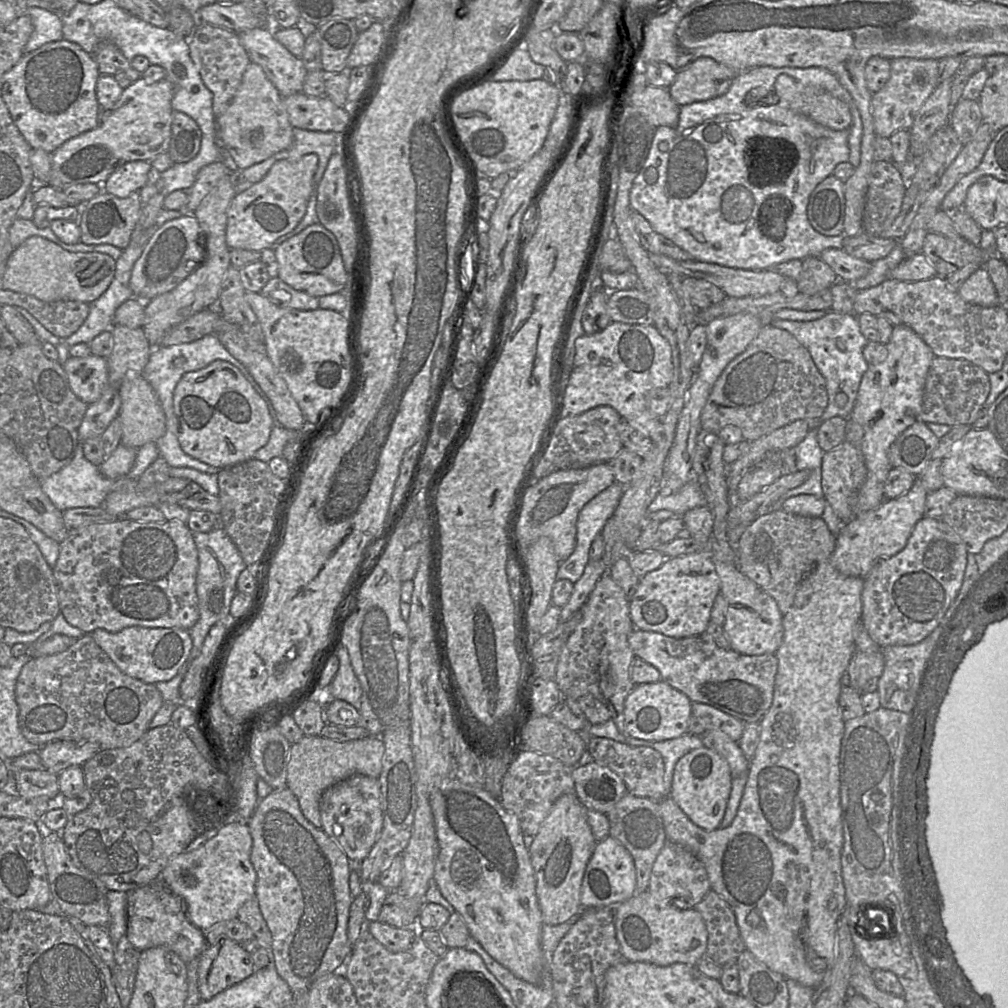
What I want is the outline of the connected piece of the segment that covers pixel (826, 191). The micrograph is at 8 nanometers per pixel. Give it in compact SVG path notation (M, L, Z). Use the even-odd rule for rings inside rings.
M830 175L812 191L807 217L811 226L825 236L841 236L844 232L844 182Z

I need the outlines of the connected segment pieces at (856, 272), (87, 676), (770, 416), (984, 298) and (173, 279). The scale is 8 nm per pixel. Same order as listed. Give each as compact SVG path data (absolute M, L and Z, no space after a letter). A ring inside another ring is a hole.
M827 248L819 257L833 269L839 281L847 283L854 283L867 275L872 266L872 263L868 261L850 256L843 248Z
M90 634L61 653L32 658L21 670L15 694L21 733L30 743L41 747L53 741L95 742L101 750L128 747L148 731L151 720L164 704L155 684L121 672Z
M763 325L747 348L737 355L716 380L701 411L701 429L717 433L727 425L741 429L744 440L751 442L796 420L819 419L828 404L826 381L809 351L788 331Z
M985 267L978 268L961 285L958 294L967 303L982 307L998 306L998 295Z
M193 213L165 222L145 245L131 271L129 286L133 297L146 302L174 289L205 259L202 230Z

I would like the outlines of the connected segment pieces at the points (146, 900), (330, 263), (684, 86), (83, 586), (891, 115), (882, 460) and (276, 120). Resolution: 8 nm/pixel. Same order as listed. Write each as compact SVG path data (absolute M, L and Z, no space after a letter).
M143 886L127 891L127 931L126 936L131 945L142 952L154 947L165 947L176 953L187 964L199 958L206 947L204 931L193 925L185 913L167 913L157 899L153 887Z
M320 223L307 226L298 234L281 243L274 254L278 263L278 276L295 290L315 297L341 291L347 282L339 245L335 236Z
M700 57L677 73L669 93L679 106L706 101L725 94L741 71Z
M124 516L107 523L92 523L69 529L67 537L60 543L59 557L52 570L57 584L60 611L66 621L84 633L91 633L98 628L115 633L130 626L182 628L185 630L193 627L199 619L198 597L196 594L197 569L198 551L193 539L193 533L187 524L181 521L138 522L127 519L126 516Z
M909 57L894 58L891 60L890 78L884 87L873 93L871 99L871 114L875 135L890 138L899 130L908 130L915 115L933 93L939 84L938 60L916 59Z
M906 325L893 326L886 347L886 359L879 364L869 365L864 374L854 407L847 418L861 424L864 429L862 452L867 475L855 499L855 516L876 509L885 500L884 484L893 468L889 458L890 448L903 431L921 421L926 378L935 357L926 342Z
M254 62L247 66L242 81L229 106L216 118L218 140L225 148L226 163L242 171L277 152L289 149L294 142L283 97L268 79L262 67Z

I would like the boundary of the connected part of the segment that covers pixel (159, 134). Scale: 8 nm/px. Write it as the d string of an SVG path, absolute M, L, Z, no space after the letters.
M142 76L135 81L133 84L128 86L123 90L122 95L118 99L118 101L113 105L111 109L103 109L99 114L99 124L92 130L86 131L72 139L69 139L64 144L59 146L53 153L51 153L51 174L48 185L57 188L57 189L64 189L68 186L75 185L75 184L86 184L86 183L93 183L98 185L103 185L104 190L104 183L107 178L120 166L123 164L130 162L130 161L149 161L151 162L156 156L159 154L165 153L168 151L170 145L170 138L171 138L171 125L172 125L172 115L173 115L173 108L171 105L172 98L174 95L174 85L167 79L163 79L157 82L148 83Z

